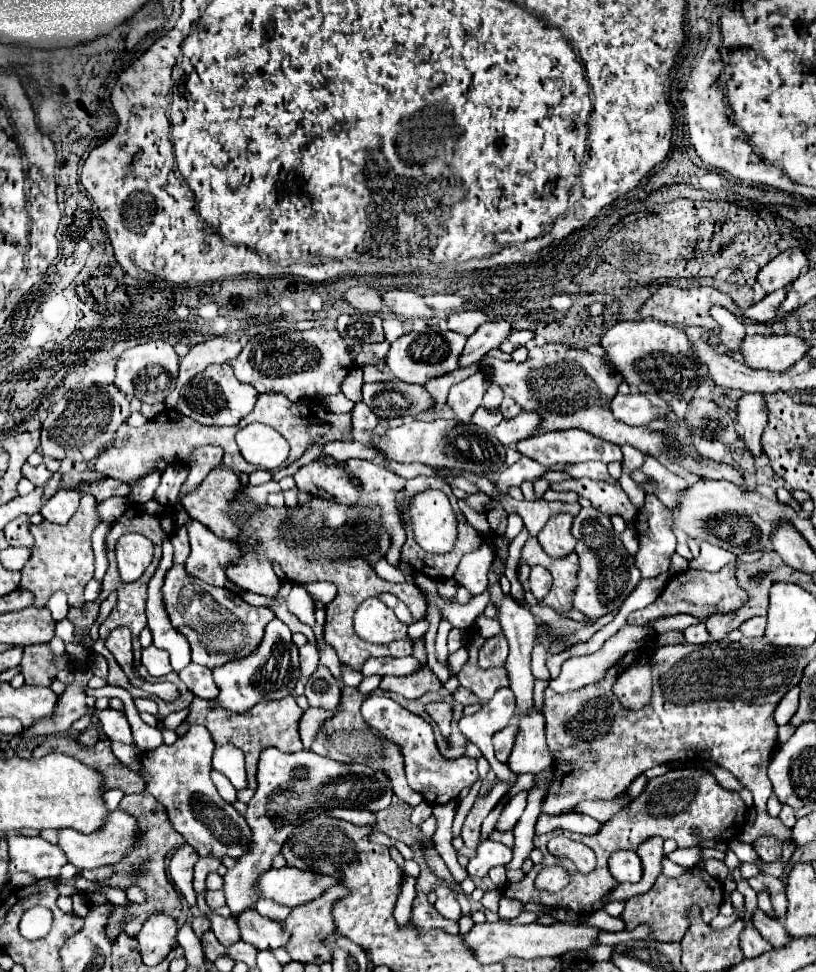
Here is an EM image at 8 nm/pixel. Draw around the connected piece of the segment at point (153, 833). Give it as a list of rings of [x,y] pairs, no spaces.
[[[139,792],[139,794],[127,794],[127,796],[123,796],[123,800],[119,802],[119,808],[125,810],[125,812],[129,812],[129,814],[133,814],[135,818],[139,818],[139,842],[135,842],[135,846],[131,846],[131,854],[127,854],[127,858],[123,858],[121,862],[117,862],[113,866],[115,876],[99,880],[99,884],[121,888],[121,890],[127,890],[131,886],[139,886],[145,892],[145,902],[141,902],[141,904],[127,902],[127,906],[115,906],[111,910],[111,916],[109,916],[109,922],[107,922],[107,938],[111,940],[111,944],[115,942],[117,932],[121,930],[117,922],[119,922],[119,918],[125,912],[135,914],[135,918],[129,924],[123,926],[123,932],[127,932],[127,936],[135,938],[135,934],[139,934],[139,930],[143,928],[143,922],[147,922],[147,918],[151,914],[171,914],[173,918],[179,918],[181,908],[183,908],[179,892],[173,888],[173,884],[169,884],[167,874],[165,874],[165,856],[171,850],[175,850],[177,846],[185,844],[183,836],[175,834],[173,826],[167,820],[165,808],[149,792]]]

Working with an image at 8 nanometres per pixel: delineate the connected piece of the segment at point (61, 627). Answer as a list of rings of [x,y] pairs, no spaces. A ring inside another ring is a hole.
[[[65,618],[63,622],[59,622],[57,624],[57,638],[61,638],[65,644],[69,644],[69,642],[73,642],[73,632],[75,632],[75,628],[73,628],[73,624]]]

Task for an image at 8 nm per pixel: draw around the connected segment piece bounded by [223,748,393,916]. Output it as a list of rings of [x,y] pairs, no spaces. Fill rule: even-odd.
[[[265,748],[259,758],[257,784],[259,784],[257,792],[249,800],[245,810],[245,820],[251,826],[249,848],[241,858],[237,858],[235,866],[225,874],[223,890],[227,896],[227,906],[231,908],[233,916],[255,906],[257,896],[251,888],[257,876],[271,868],[271,858],[279,854],[287,832],[291,832],[303,820],[315,818],[319,814],[319,808],[341,806],[379,812],[387,808],[393,798],[391,780],[383,770],[375,770],[367,764],[343,764],[331,758],[311,754],[309,750],[285,754],[277,748]],[[325,790],[331,796],[321,796],[321,792]],[[305,798],[311,802],[305,802]],[[309,804],[315,804],[315,808],[309,808]]]

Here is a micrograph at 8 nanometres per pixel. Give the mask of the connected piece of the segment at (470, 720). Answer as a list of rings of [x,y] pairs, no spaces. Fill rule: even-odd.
[[[499,688],[497,694],[489,702],[485,702],[479,712],[471,716],[461,716],[459,730],[465,734],[467,740],[479,746],[479,750],[487,758],[497,778],[515,784],[517,775],[511,772],[506,764],[495,758],[493,744],[491,744],[491,736],[509,724],[513,712],[515,712],[515,696],[511,694],[511,688]]]

